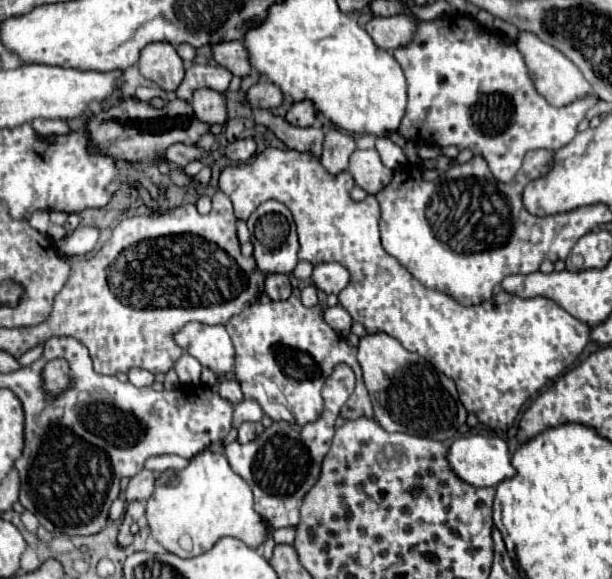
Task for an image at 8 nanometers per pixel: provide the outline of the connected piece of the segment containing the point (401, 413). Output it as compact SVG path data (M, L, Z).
M375 332L359 338L357 350L357 360L363 368L365 388L373 402L375 420L387 432L429 436L433 440L445 442L447 438L455 436L461 424L465 424L467 410L459 400L455 382L437 370L435 388L435 366L429 364L425 358L405 350L395 338L385 332Z

